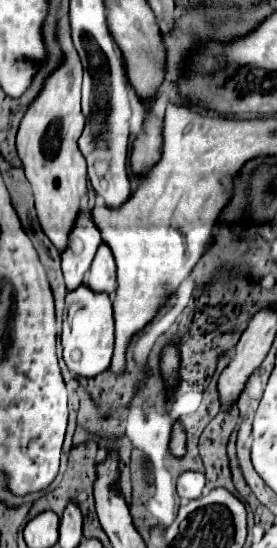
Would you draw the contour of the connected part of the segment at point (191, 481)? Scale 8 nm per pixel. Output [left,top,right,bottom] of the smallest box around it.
[178,472,204,500]

